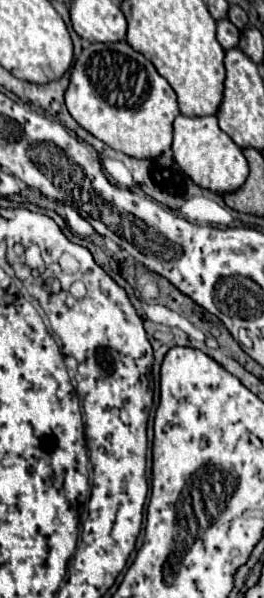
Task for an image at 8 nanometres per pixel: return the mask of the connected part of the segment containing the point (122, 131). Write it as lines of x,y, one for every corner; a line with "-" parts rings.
127,41
83,45
71,69
65,105
71,117
93,137
137,159
159,157
171,147
171,123
179,113
171,85

